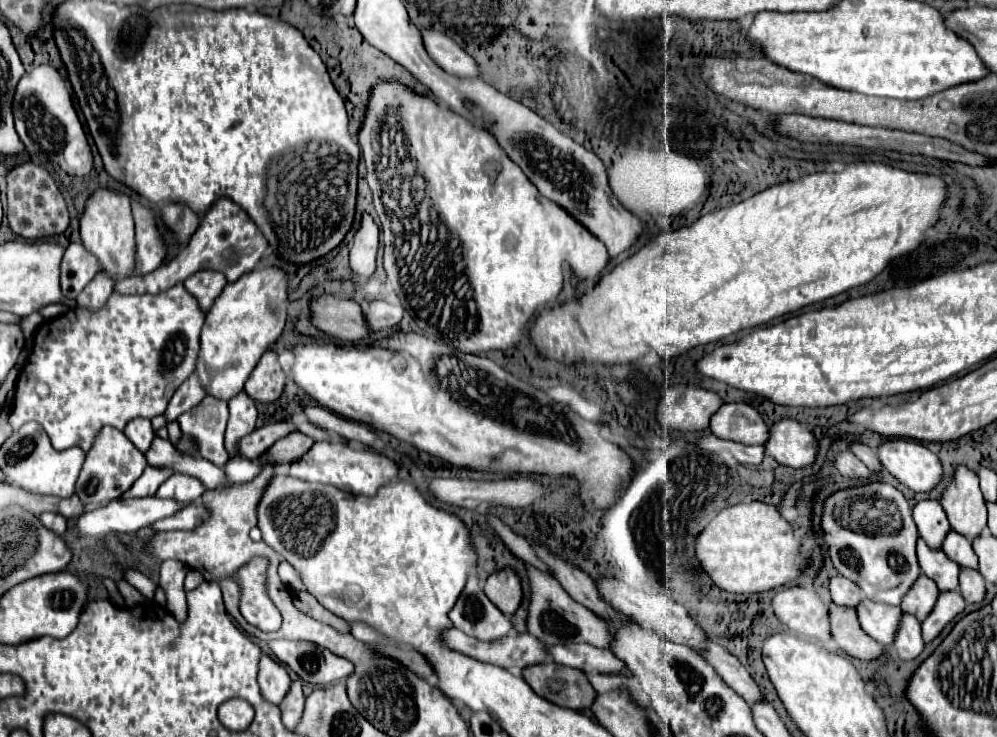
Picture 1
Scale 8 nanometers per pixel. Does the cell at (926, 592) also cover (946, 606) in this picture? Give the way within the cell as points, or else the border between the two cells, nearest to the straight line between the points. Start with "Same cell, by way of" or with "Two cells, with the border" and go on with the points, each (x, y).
Two cells, with the border (921, 623), (929, 616), (929, 613), (932, 612), (932, 610), (934, 609), (934, 606), (938, 601), (938, 596), (941, 593)

